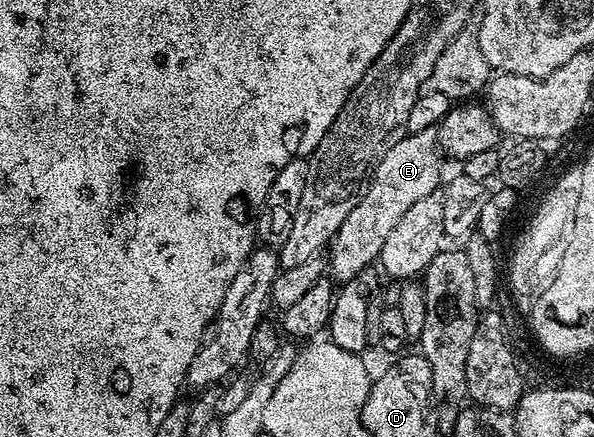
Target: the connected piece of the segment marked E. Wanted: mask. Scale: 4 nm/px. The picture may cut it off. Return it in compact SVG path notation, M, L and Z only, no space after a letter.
M431 129L418 134L406 133L404 138L400 138L386 154L377 159L377 164L368 179L367 189L358 198L355 208L347 212L347 220L343 220L339 232L327 247L327 255L329 254L327 266L338 283L351 280L359 272L372 267L380 259L383 243L387 240L387 235L395 229L395 224L399 224L403 212L407 212L407 208L411 208L415 200L423 200L423 196L431 196L442 185L441 158L443 159L443 151L437 145L437 131Z

